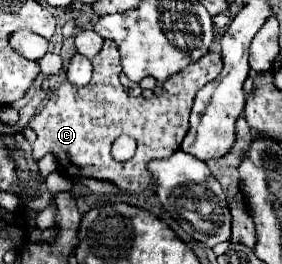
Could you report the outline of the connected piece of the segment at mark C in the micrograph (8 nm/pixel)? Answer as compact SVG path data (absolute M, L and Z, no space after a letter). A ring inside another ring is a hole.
M107 39L105 45L103 45L103 49L91 61L93 61L93 79L89 81L89 85L75 87L69 81L61 83L59 89L53 91L51 99L47 101L47 105L29 119L27 125L31 125L31 129L37 133L37 141L33 143L33 159L39 161L47 153L55 155L55 159L57 159L57 171L63 177L67 177L67 179L87 177L87 179L109 181L109 183L113 183L113 185L117 185L119 189L125 189L125 191L145 191L145 189L155 191L155 185L157 183L155 183L153 175L147 169L149 161L169 157L169 155L173 155L179 149L179 143L183 141L183 137L189 131L189 113L191 113L191 107L193 107L193 97L195 97L195 93L203 85L207 85L209 81L213 81L213 79L219 77L219 73L223 69L223 59L221 59L219 53L209 51L199 61L195 61L189 67L185 67L183 71L171 75L163 83L161 93L159 95L153 95L149 99L147 97L133 97L121 85L121 81L119 81L119 75L121 75L119 51L117 51L117 47L115 47L113 41ZM119 135L131 135L137 141L137 153L135 153L135 157L131 161L119 163L119 161L111 159L111 145L113 145L113 141Z

